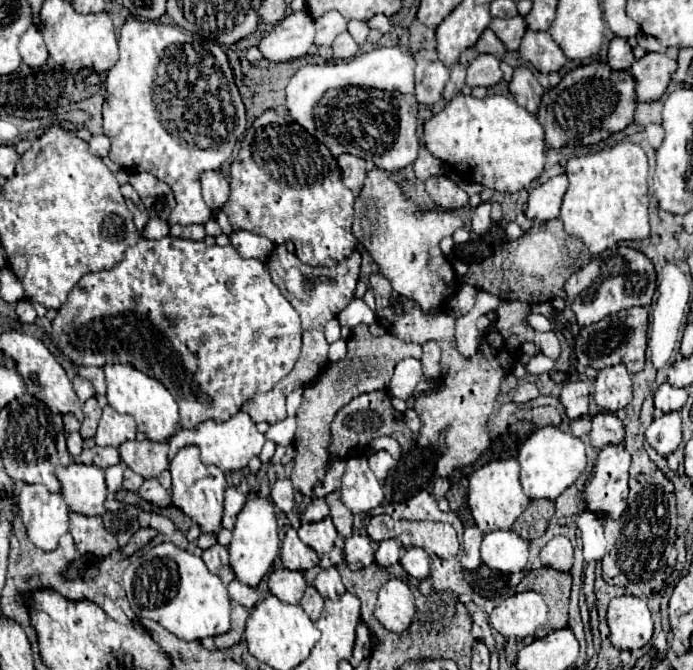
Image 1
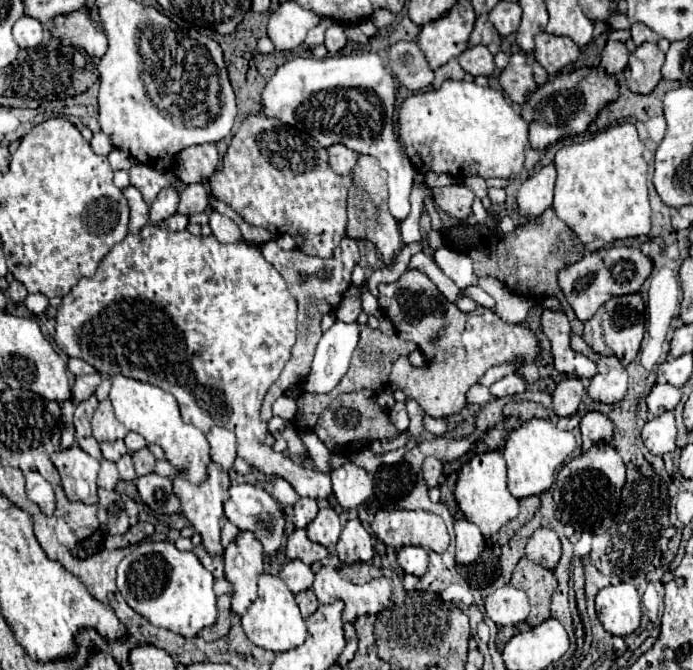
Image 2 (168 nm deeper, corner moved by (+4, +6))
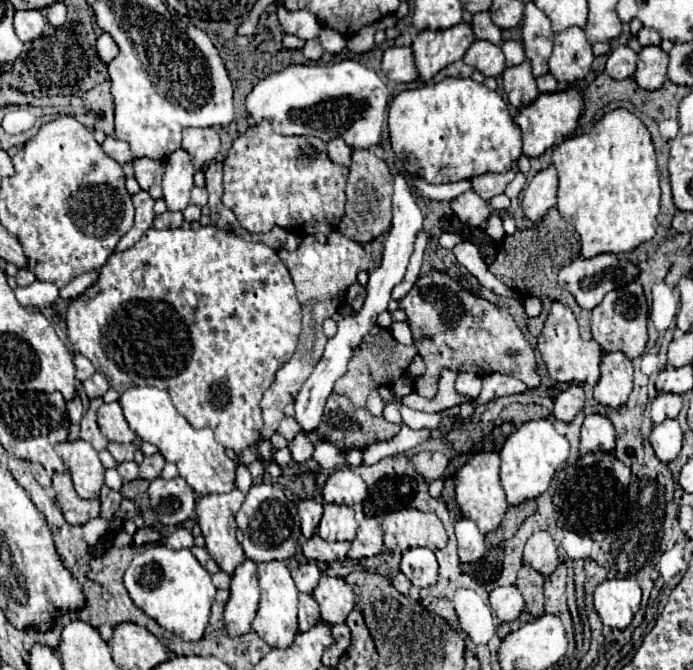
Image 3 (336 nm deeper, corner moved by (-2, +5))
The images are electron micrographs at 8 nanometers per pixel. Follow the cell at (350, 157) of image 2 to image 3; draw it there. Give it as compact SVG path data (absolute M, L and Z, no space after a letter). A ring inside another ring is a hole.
M335 138L335 140L329 140L329 142L327 142L327 154L329 154L329 158L331 158L335 164L349 166L349 164L351 164L353 148L347 146L341 138Z

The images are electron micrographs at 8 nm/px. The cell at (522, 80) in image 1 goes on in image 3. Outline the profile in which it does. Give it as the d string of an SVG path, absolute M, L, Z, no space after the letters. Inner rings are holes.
M525 60L519 66L505 68L503 72L503 88L507 94L507 100L513 108L523 108L529 106L537 96L537 84L531 74L531 62Z

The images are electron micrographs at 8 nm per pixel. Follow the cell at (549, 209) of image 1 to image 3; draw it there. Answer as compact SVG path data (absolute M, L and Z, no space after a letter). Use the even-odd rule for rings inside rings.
M547 166L539 170L525 186L521 208L531 222L539 222L549 208L557 204L557 170Z

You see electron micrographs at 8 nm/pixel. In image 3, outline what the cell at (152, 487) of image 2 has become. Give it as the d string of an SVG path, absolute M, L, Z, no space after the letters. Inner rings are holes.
M155 478L149 486L149 500L155 518L165 526L177 526L195 514L195 492L183 478Z

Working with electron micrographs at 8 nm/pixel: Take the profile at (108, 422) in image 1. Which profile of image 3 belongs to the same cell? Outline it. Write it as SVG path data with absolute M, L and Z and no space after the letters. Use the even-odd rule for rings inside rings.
M119 400L111 404L103 404L97 410L97 424L101 428L101 434L111 442L133 442L137 434L129 428Z

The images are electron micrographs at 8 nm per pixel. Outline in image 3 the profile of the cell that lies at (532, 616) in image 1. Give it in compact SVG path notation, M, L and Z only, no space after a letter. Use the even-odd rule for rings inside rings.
M515 586L493 588L489 594L489 602L491 602L491 608L495 610L495 616L499 618L499 622L513 622L525 610L523 596L519 594L519 590Z

